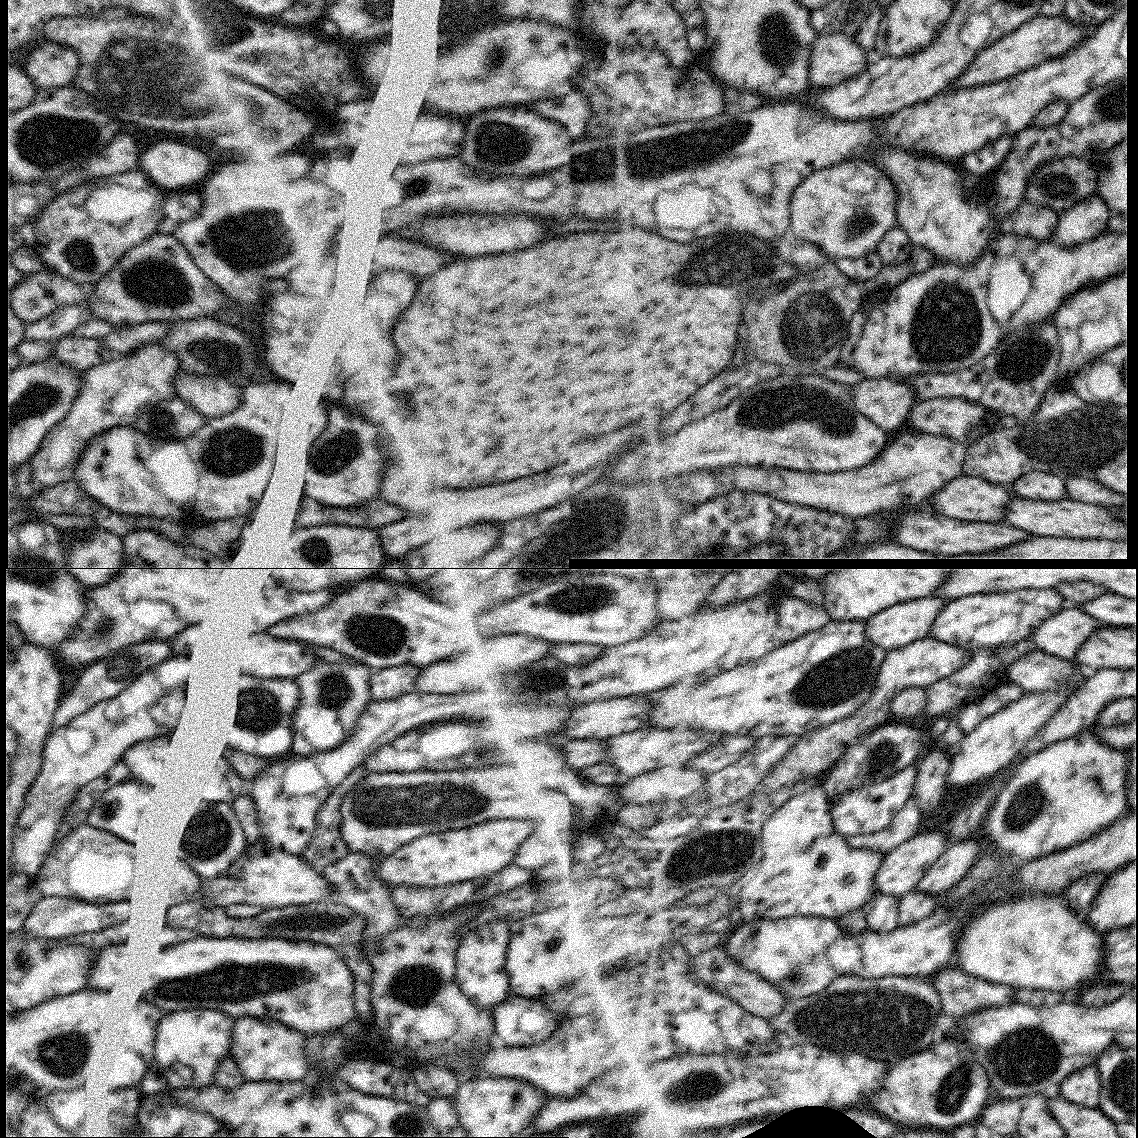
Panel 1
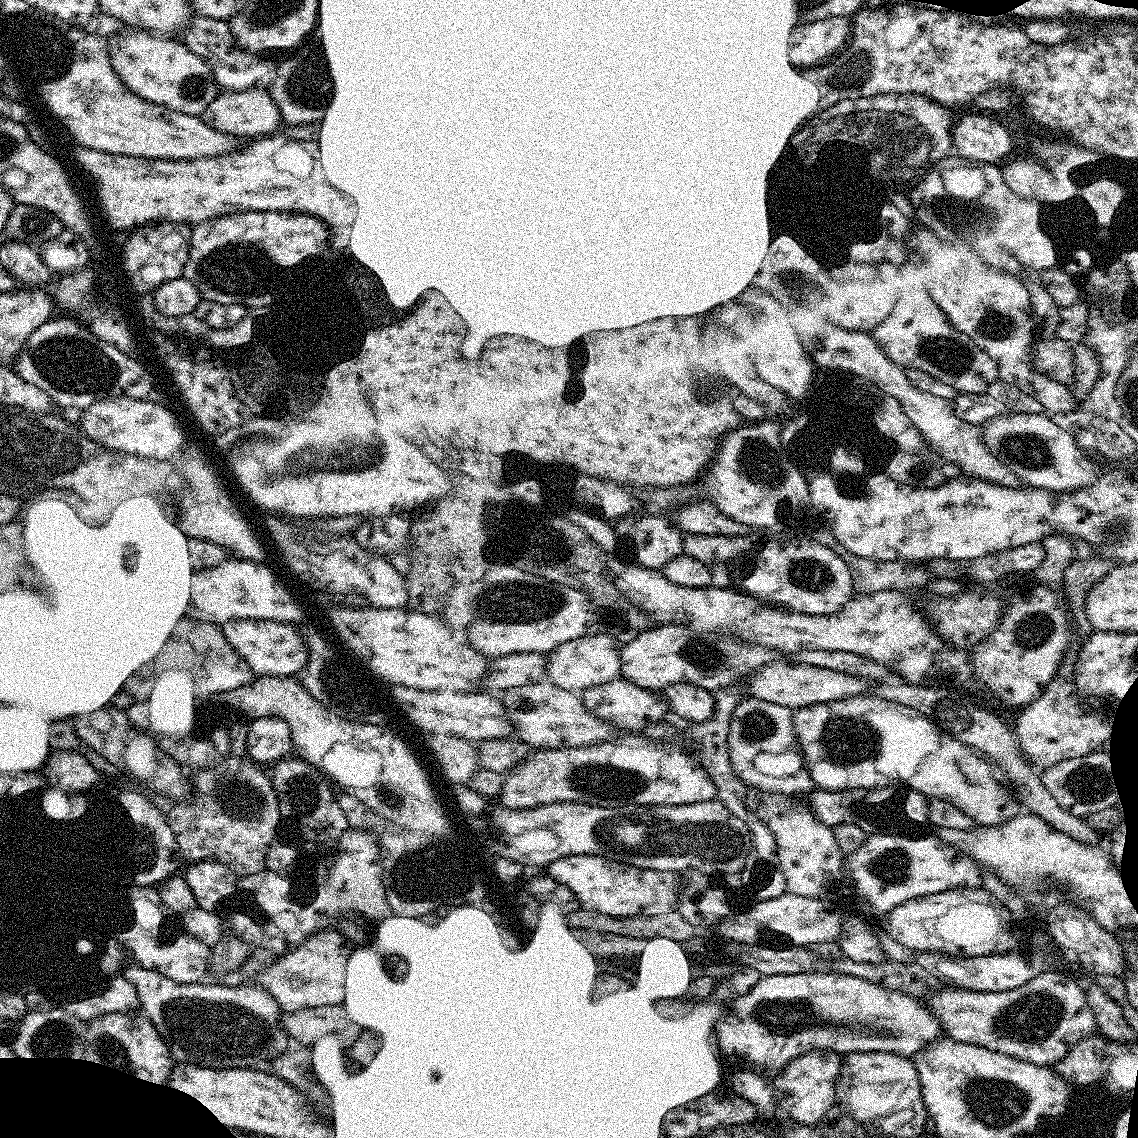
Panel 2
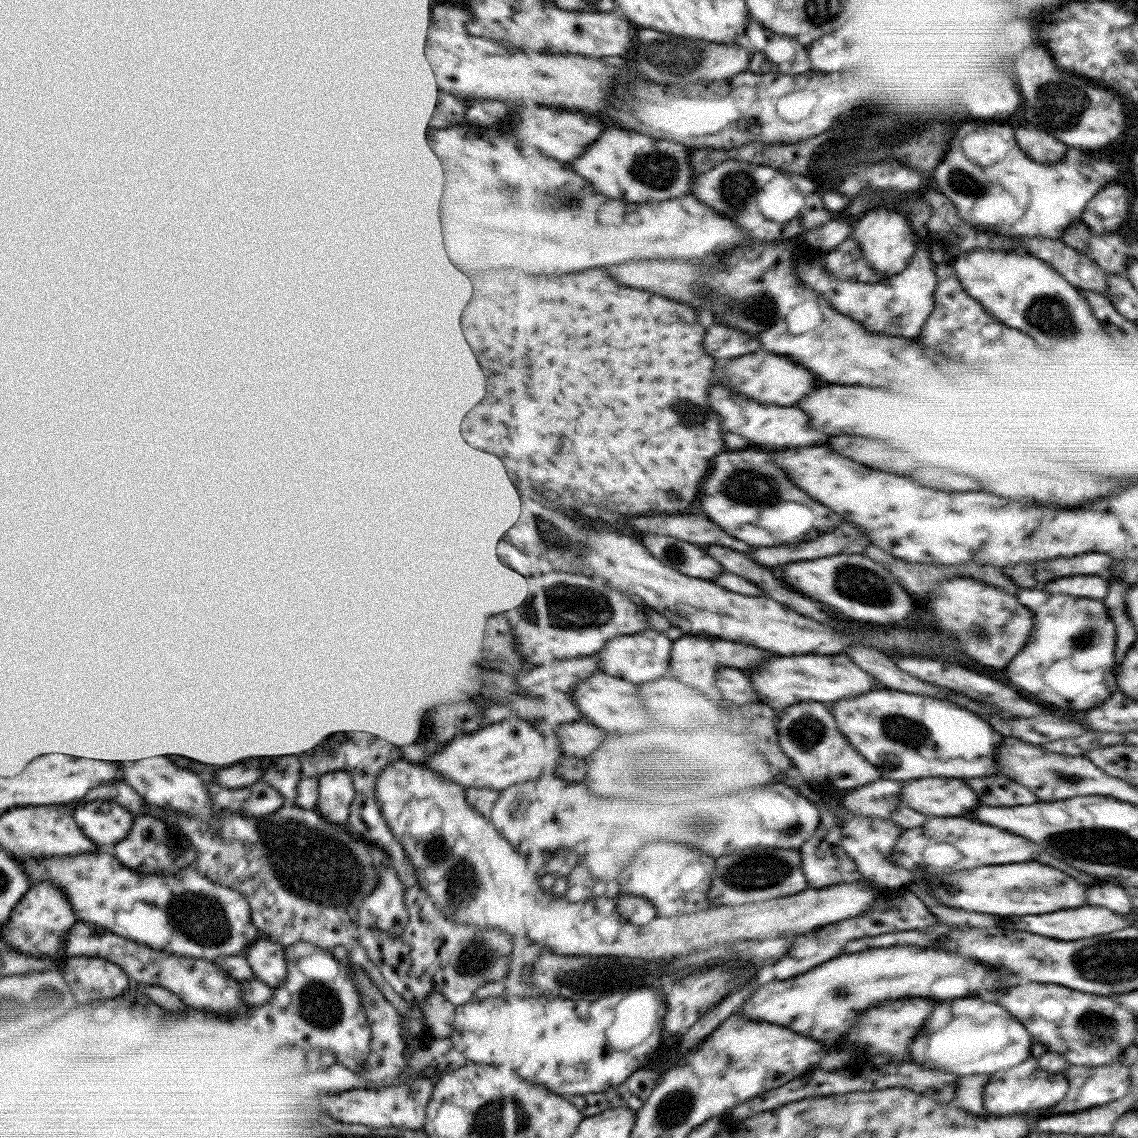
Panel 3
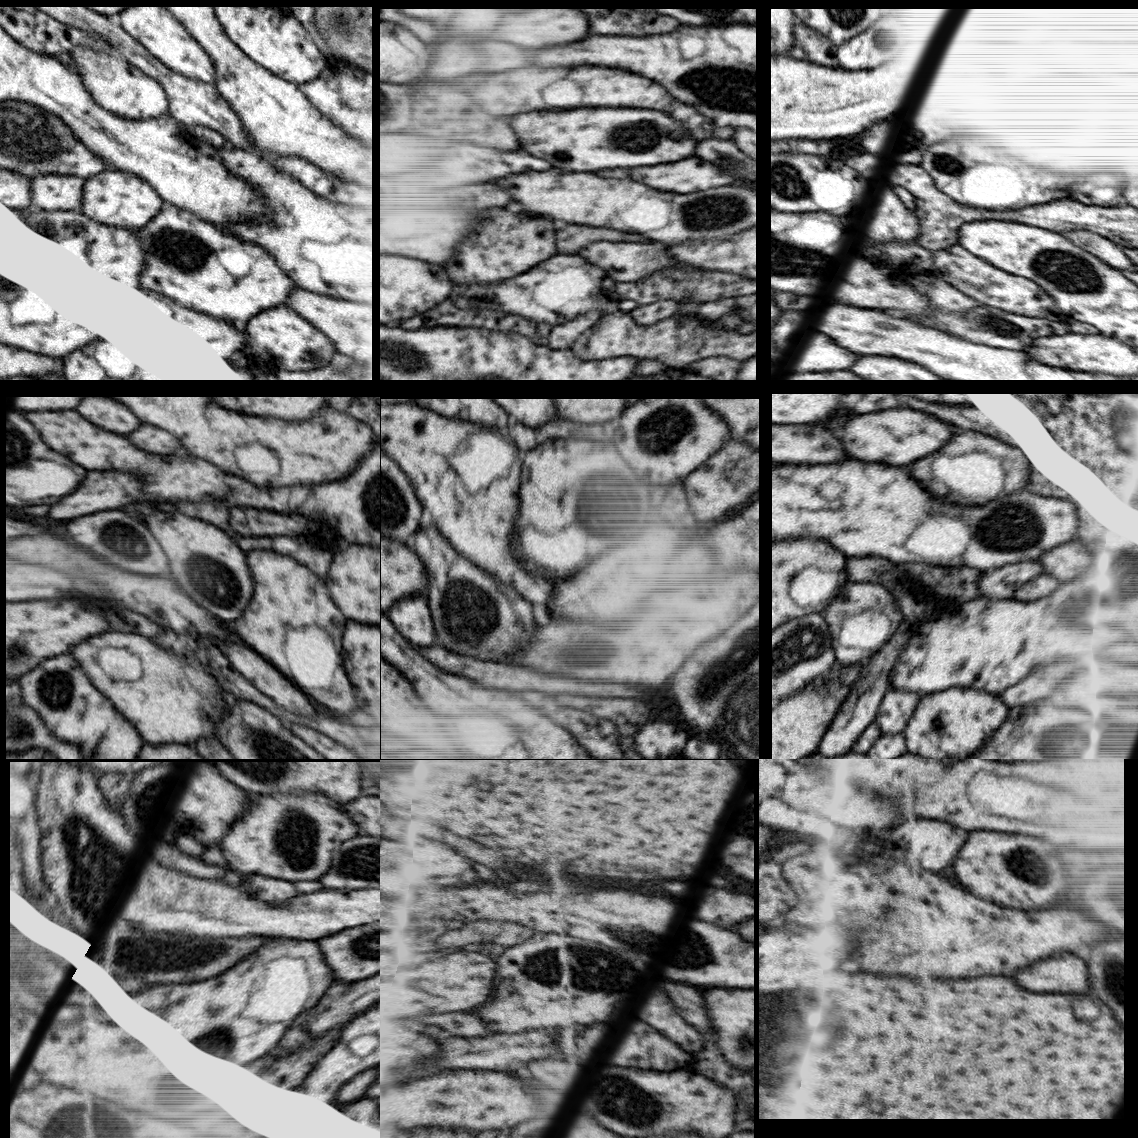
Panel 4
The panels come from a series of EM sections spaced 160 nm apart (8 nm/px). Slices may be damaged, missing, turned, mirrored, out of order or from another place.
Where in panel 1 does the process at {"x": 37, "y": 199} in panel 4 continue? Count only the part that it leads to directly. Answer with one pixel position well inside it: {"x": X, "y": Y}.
{"x": 1040, "y": 486}

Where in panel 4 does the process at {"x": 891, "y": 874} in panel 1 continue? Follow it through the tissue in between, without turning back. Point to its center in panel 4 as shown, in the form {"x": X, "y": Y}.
{"x": 1066, "y": 559}

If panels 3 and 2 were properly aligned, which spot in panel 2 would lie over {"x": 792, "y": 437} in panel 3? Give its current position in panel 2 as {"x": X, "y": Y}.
{"x": 781, "y": 417}

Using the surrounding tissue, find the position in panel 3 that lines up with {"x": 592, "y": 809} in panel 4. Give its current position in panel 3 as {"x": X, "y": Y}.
{"x": 550, "y": 435}

